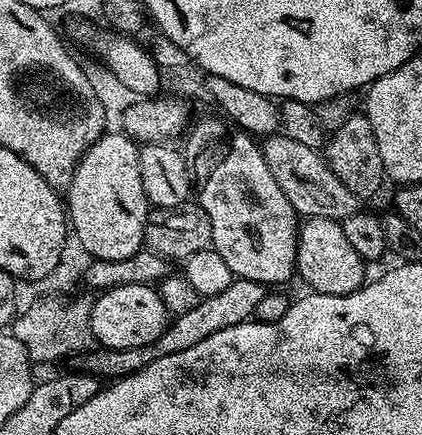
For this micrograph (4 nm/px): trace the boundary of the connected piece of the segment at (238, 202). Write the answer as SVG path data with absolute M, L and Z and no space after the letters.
M218 118L201 119L198 123L196 120L187 135L188 154L194 155L194 159L191 159L191 175L195 180L195 199L209 218L211 246L219 253L219 257L223 257L223 261L227 261L227 266L236 278L259 281L266 285L281 285L277 283L285 283L289 278L294 278L297 270L299 216L291 201L283 197L279 181L271 177L271 169L267 169L267 161L258 140L248 131L231 129L224 118Z

